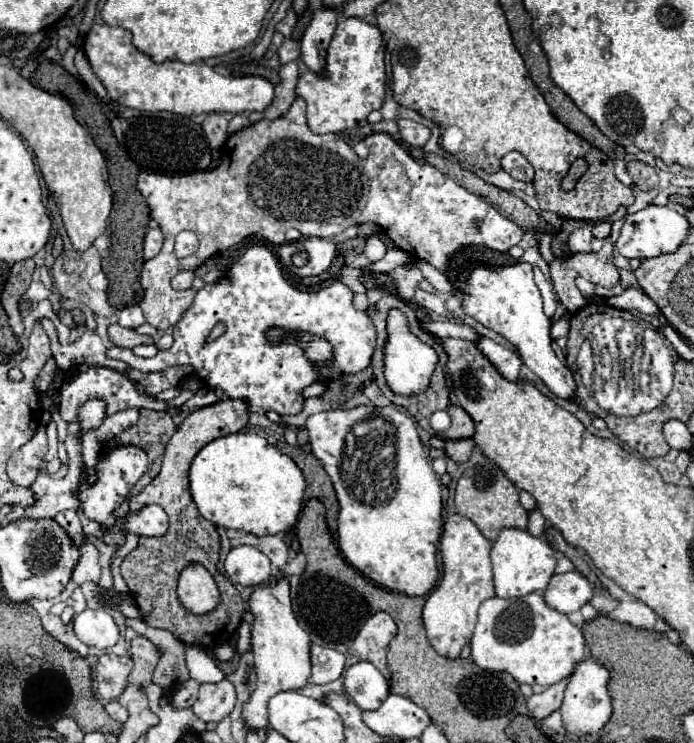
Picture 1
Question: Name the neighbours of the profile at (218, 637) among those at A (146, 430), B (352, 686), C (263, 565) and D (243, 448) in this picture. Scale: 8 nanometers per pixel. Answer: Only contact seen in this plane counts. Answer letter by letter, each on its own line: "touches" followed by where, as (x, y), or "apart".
A: touches (160, 465)
B: apart
C: touches (228, 578)
D: touches (188, 477)

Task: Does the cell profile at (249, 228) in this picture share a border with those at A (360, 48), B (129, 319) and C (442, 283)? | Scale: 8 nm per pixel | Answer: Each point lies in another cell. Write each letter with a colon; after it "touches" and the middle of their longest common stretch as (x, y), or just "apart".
A: touches (306, 121)
B: touches (143, 313)
C: touches (430, 264)

